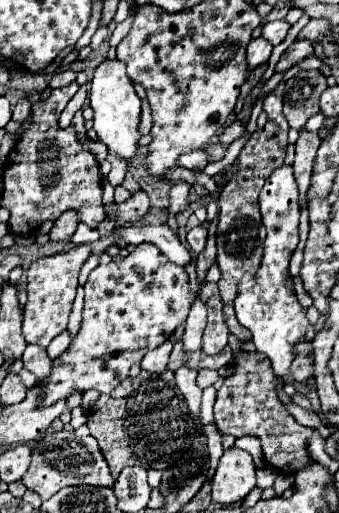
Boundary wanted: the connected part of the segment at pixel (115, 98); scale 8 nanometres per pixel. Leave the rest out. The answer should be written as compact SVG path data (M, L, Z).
M105 60L91 80L91 92L89 92L91 108L95 110L93 118L93 130L97 132L97 140L103 142L109 152L113 152L117 158L125 160L127 166L133 166L133 158L139 154L137 142L141 138L139 122L141 122L141 100L135 94L135 88L125 72L123 62L119 60Z

